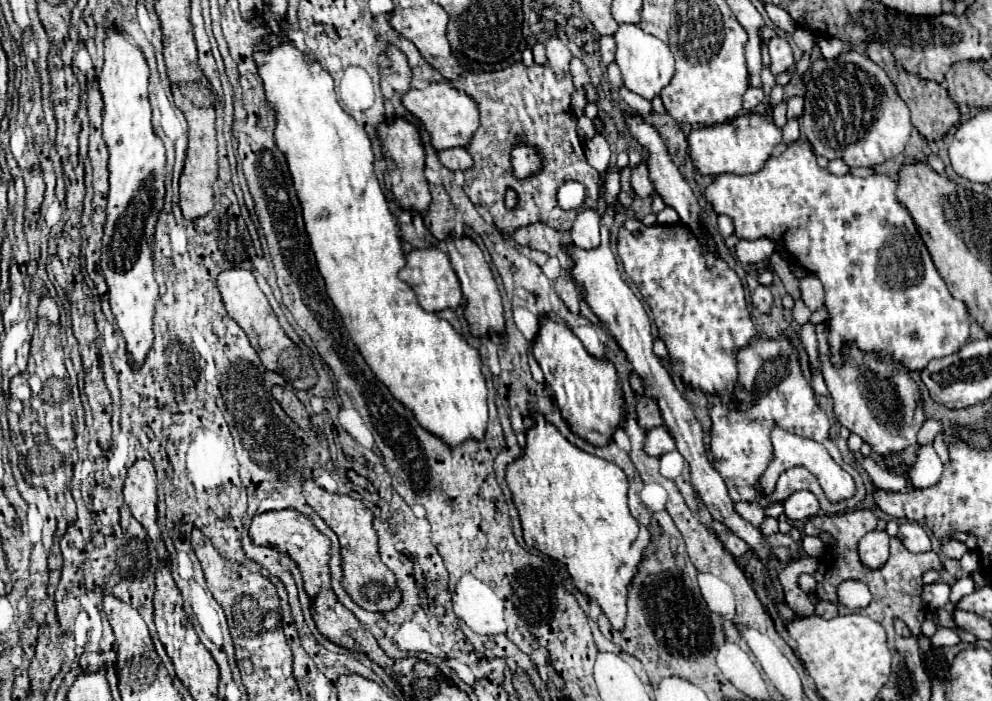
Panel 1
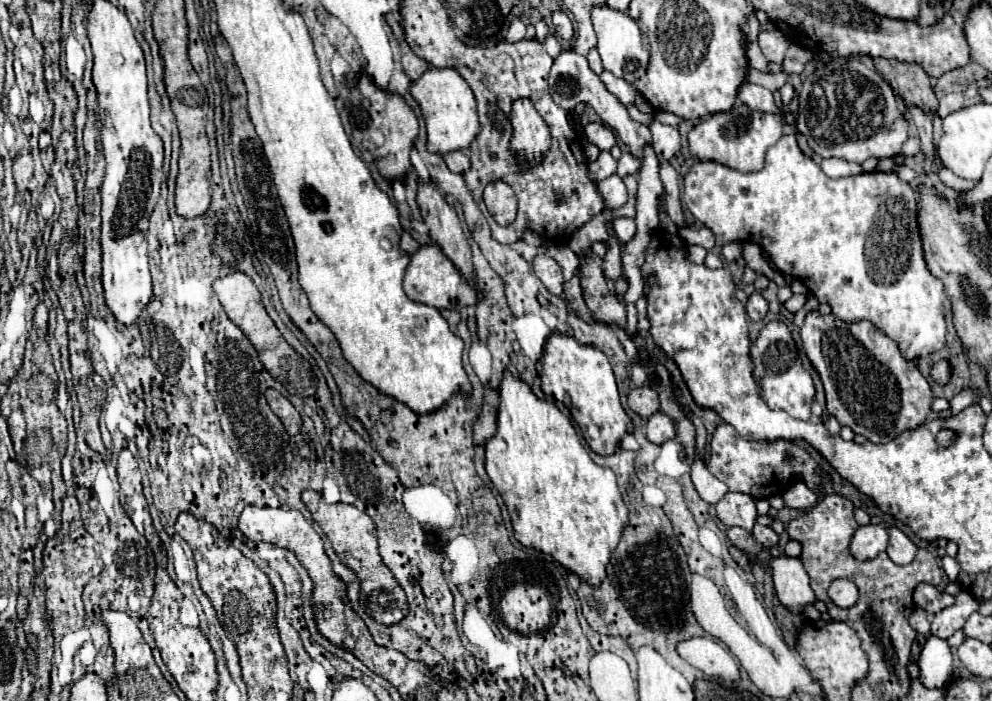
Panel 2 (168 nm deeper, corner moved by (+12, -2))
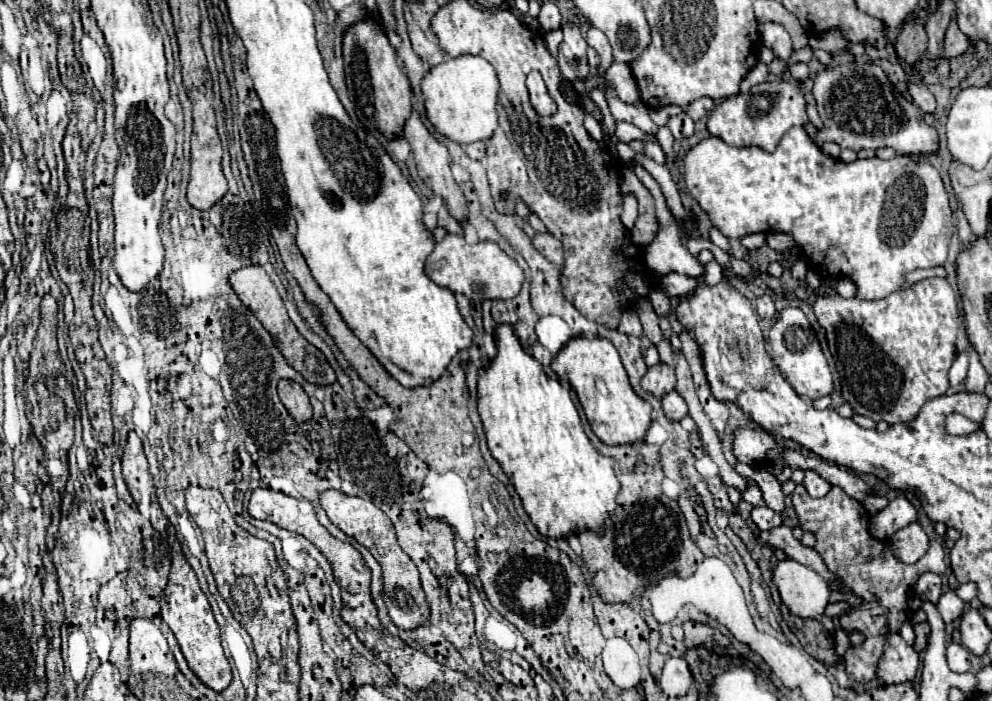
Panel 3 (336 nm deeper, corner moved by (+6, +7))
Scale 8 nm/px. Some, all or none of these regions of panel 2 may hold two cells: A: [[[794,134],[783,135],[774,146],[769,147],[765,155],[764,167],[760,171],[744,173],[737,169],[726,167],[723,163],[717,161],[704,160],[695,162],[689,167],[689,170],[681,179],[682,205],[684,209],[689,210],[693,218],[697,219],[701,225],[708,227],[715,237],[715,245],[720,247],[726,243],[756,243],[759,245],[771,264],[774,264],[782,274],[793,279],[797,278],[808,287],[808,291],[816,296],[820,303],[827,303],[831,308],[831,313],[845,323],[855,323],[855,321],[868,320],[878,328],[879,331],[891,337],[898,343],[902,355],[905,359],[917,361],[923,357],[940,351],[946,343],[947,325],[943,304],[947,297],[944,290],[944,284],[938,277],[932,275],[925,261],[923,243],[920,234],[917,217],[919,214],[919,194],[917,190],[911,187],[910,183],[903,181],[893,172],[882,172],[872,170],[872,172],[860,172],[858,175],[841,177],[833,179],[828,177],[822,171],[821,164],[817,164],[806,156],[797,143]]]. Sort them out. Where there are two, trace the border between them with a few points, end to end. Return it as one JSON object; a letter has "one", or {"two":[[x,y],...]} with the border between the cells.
{"A":"one"}

